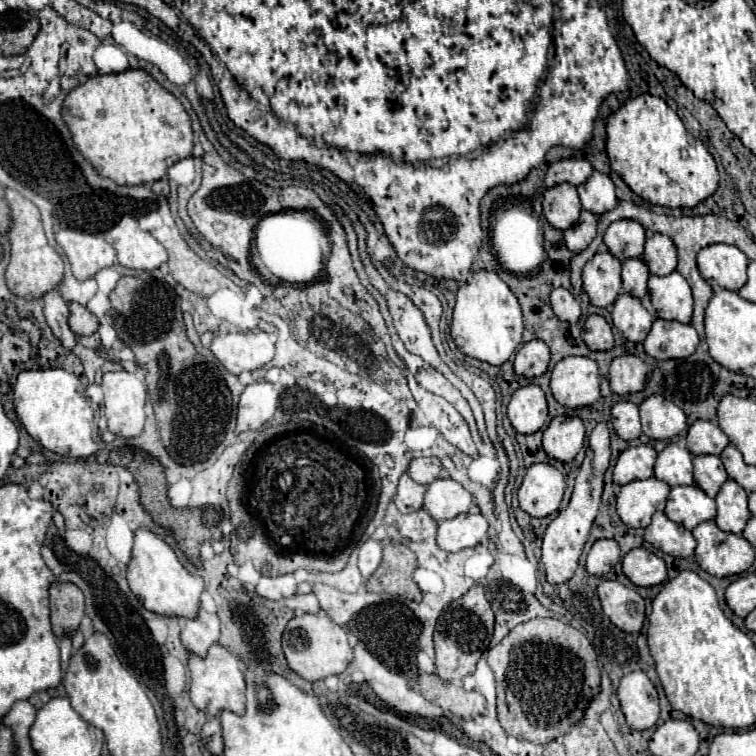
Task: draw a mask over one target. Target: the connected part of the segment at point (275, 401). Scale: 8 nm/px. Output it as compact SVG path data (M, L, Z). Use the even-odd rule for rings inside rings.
M267 380L249 384L239 400L237 432L261 430L275 414L279 406L279 388Z

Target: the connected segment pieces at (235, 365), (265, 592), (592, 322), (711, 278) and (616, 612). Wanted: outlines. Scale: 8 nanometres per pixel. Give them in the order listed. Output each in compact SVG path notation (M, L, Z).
M229 332L229 334L219 334L213 338L211 352L231 374L241 374L243 370L253 372L265 366L267 362L271 362L275 354L275 344L267 332Z
M285 574L285 576L277 576L277 578L263 576L257 584L257 594L261 594L267 600L291 598L297 594L297 580L293 578L293 574Z
M591 314L585 320L581 336L583 336L585 344L591 350L609 350L609 348L613 348L613 332L611 332L611 326L599 314Z
M711 244L697 254L701 276L713 288L739 290L747 282L749 258L731 244Z
M603 580L597 586L597 596L603 612L617 628L625 632L641 630L645 620L645 602L633 588L621 584L619 580Z

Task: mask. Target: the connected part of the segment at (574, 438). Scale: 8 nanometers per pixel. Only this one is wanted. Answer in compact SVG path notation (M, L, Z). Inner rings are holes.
M557 416L543 434L543 450L561 462L569 462L583 448L585 424L579 416Z

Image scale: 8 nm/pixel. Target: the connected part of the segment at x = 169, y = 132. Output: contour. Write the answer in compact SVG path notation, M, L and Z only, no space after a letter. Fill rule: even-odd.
M125 70L119 74L97 74L85 84L69 92L63 104L63 120L67 122L77 150L99 172L117 184L151 184L167 174L167 168L193 154L193 128L177 96L167 92L149 72Z

